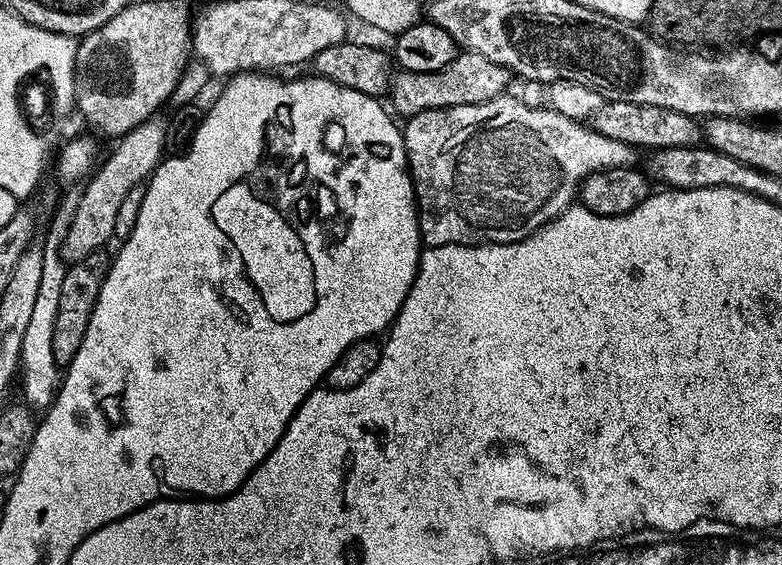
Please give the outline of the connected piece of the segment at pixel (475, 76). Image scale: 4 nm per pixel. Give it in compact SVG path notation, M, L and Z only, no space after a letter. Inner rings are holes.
M464 50L450 62L450 66L442 66L442 70L397 71L391 79L390 108L397 117L407 118L422 114L426 110L485 104L509 91L508 80L510 81L510 73L507 68L498 66L498 62L492 62L490 58L482 58L482 54Z

